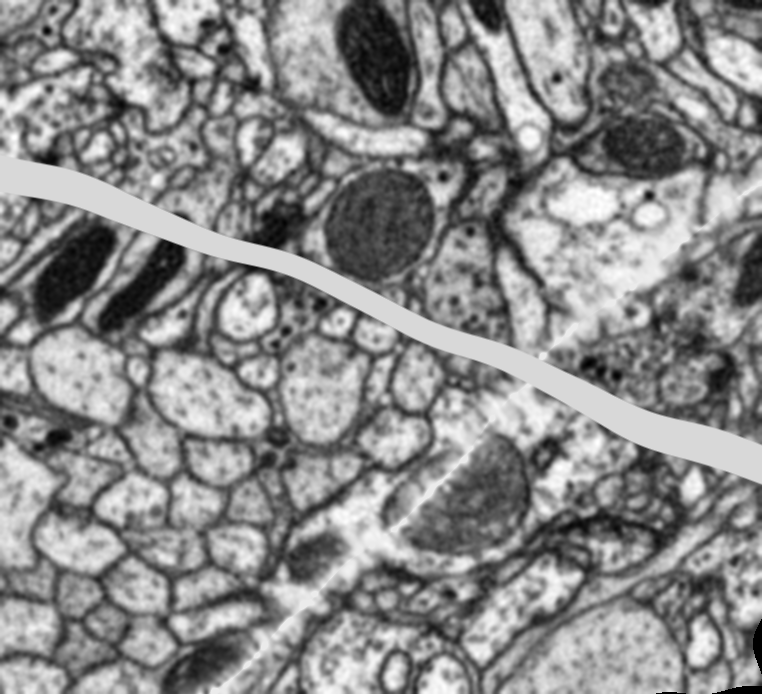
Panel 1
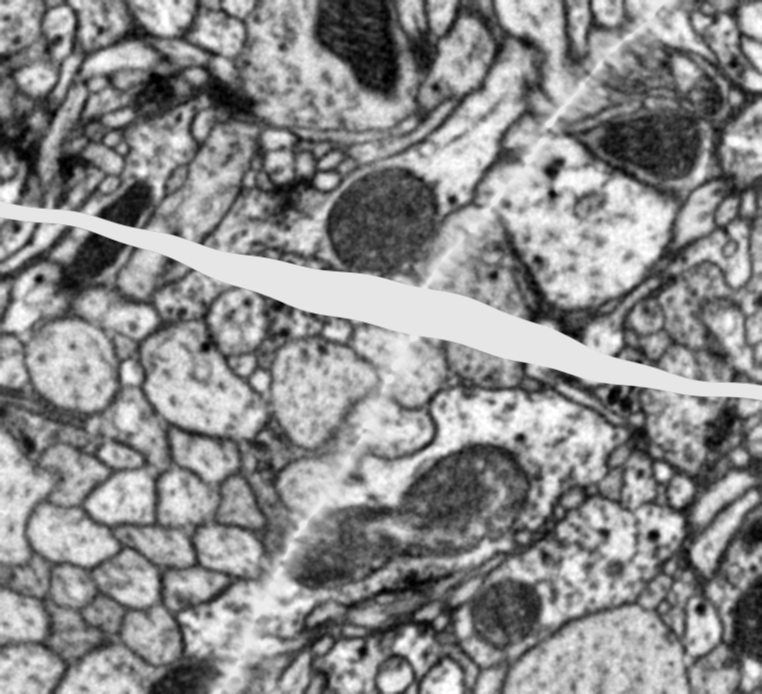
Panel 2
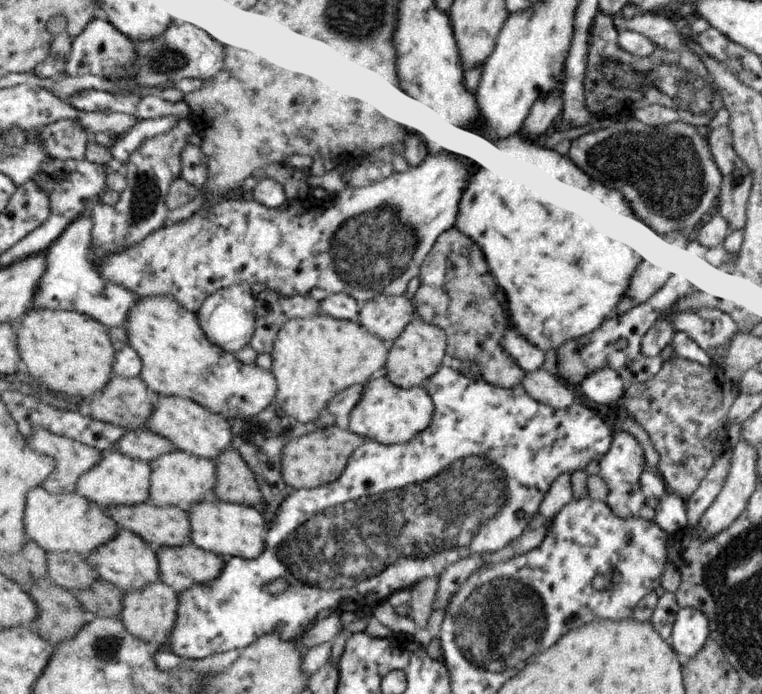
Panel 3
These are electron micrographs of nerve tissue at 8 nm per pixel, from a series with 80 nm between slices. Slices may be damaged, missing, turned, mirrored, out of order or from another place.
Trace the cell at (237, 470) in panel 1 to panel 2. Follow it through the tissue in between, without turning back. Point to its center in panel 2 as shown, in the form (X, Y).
(214, 460)

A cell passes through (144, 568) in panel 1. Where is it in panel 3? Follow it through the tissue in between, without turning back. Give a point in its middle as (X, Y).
(129, 561)

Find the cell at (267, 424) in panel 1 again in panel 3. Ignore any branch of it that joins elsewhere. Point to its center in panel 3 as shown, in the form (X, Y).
(179, 360)

